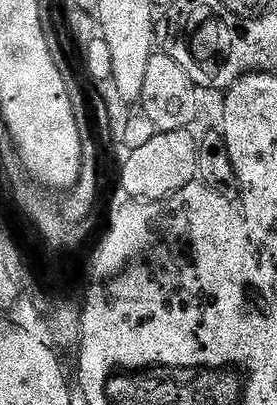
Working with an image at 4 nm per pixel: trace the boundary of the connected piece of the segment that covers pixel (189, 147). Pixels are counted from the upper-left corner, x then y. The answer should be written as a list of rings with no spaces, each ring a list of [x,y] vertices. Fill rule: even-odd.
[[[187,130],[183,131],[162,131],[142,149],[128,151],[128,160],[120,171],[120,183],[124,186],[125,196],[136,201],[151,201],[154,199],[165,199],[167,195],[185,187],[187,183],[197,178],[196,174],[196,144],[195,138],[188,136]]]

